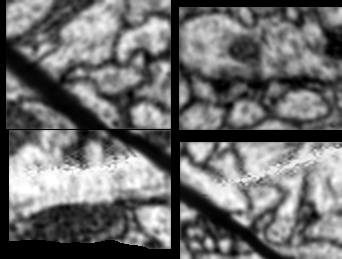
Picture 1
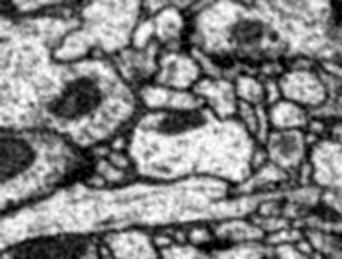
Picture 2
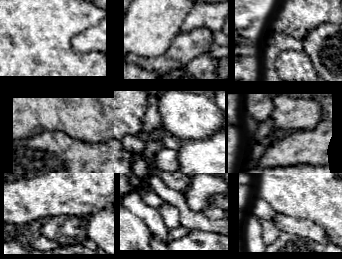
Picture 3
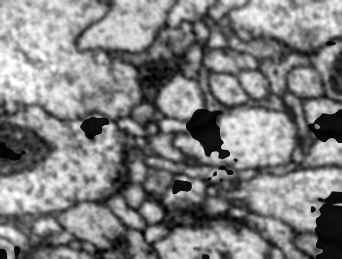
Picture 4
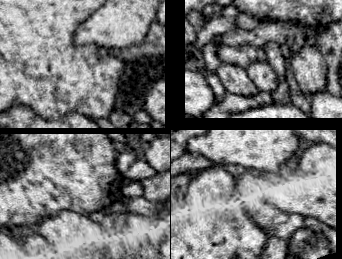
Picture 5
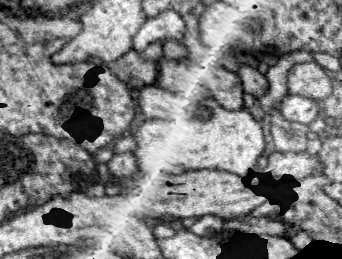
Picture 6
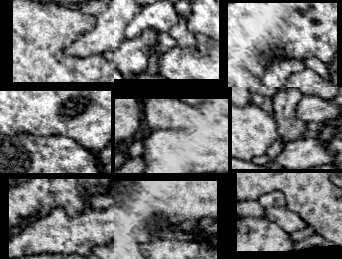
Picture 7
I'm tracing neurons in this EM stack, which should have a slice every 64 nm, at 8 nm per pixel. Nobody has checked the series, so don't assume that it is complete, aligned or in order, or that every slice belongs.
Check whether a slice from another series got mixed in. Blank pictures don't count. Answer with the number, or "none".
none

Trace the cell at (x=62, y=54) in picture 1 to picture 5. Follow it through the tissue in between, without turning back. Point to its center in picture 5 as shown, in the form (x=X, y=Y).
(x=130, y=7)

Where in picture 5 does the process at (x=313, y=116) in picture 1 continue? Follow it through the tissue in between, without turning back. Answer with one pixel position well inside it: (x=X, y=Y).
(x=311, y=73)

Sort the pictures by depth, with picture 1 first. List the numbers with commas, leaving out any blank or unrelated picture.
1, 2, 6, 7, 3, 4, 5

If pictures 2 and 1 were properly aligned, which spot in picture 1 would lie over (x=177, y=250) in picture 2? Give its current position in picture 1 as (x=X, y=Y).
(x=206, y=251)

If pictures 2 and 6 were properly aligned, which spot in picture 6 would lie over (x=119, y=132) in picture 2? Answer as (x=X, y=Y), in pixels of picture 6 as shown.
(x=115, y=138)

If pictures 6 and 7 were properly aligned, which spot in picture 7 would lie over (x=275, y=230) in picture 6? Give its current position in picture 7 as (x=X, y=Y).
(x=280, y=219)

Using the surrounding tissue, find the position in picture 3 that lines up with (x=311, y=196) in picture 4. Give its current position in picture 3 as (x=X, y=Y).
(x=302, y=177)

